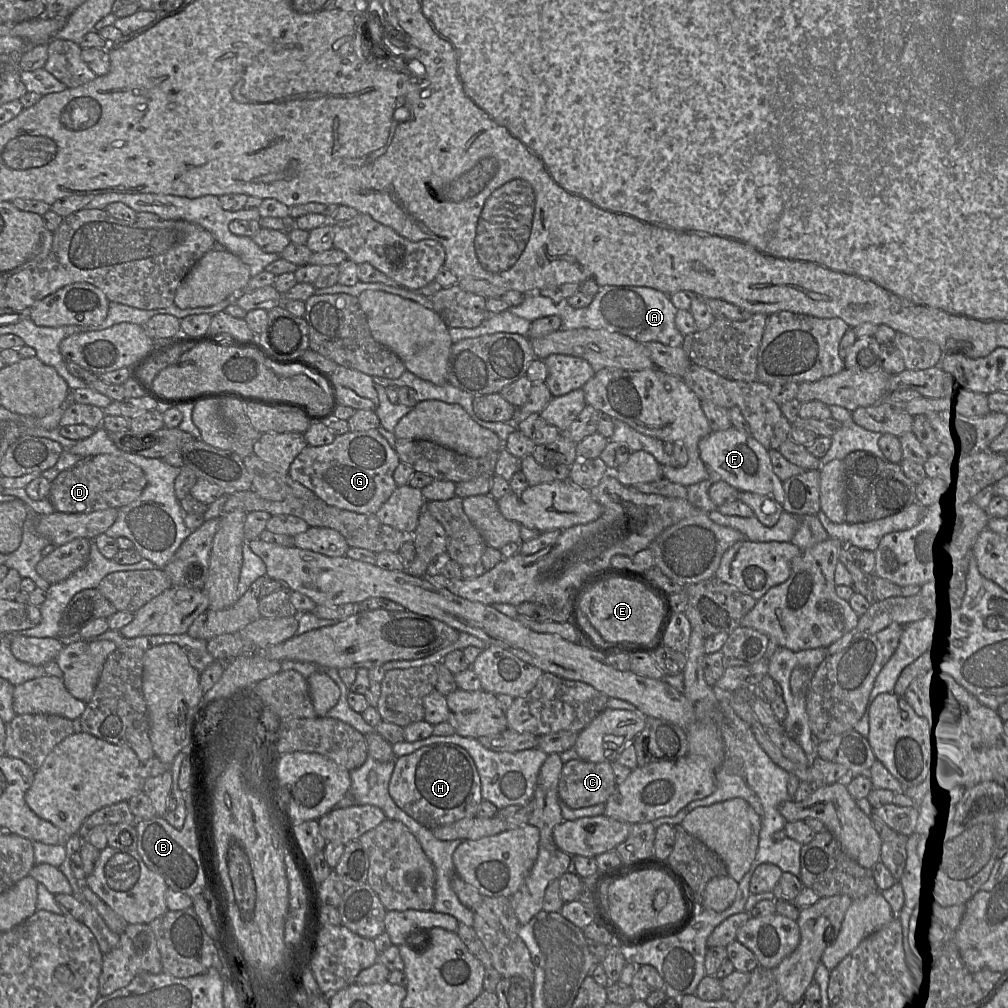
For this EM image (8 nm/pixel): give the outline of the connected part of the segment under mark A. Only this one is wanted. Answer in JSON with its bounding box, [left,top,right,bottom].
[509,285,684,347]

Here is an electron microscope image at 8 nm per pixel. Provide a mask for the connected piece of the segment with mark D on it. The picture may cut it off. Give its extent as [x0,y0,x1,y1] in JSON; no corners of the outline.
[50,454,147,514]

